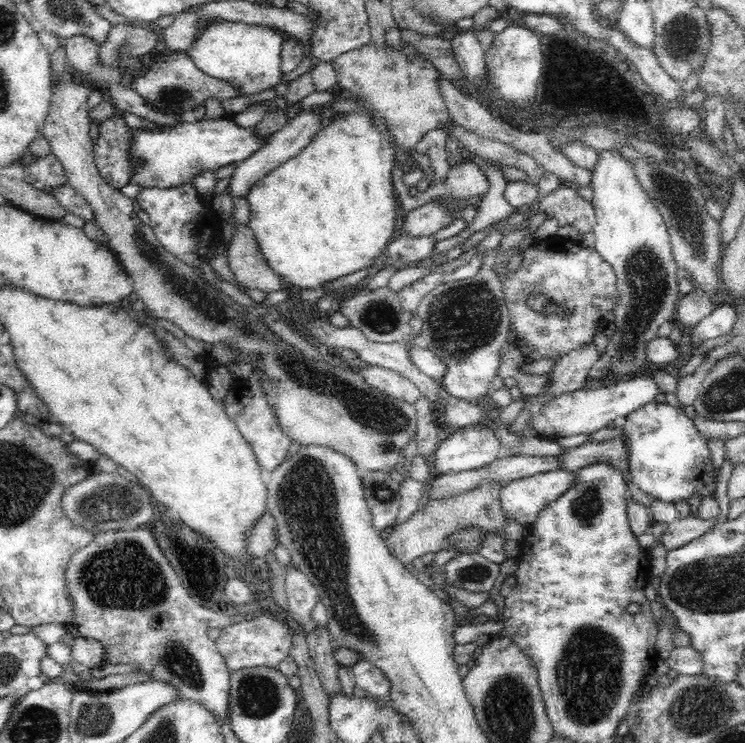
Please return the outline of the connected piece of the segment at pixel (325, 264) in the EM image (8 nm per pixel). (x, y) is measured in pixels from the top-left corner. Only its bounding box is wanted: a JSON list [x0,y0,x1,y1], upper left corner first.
[246,111,398,289]

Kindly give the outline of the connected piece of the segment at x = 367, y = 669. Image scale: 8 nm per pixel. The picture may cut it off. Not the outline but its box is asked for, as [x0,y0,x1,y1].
[352,659,390,699]

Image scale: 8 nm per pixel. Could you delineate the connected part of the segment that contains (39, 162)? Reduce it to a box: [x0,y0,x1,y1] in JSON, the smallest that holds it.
[23,152,69,194]

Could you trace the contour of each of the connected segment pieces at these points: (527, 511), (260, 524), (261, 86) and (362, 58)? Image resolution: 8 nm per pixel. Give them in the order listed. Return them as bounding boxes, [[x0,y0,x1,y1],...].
[[500,470,576,525],[246,511,279,556],[185,20,285,98],[331,42,450,159]]

